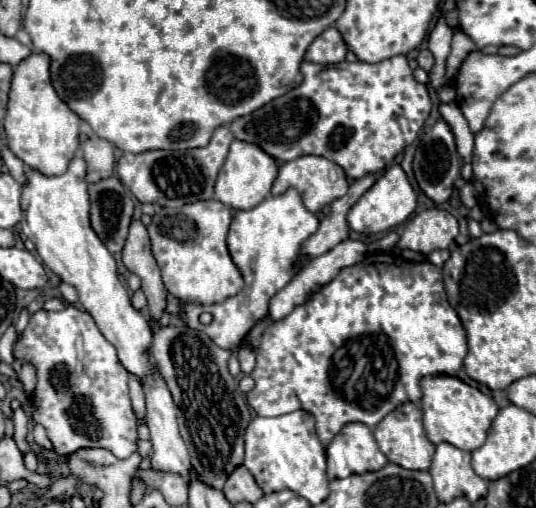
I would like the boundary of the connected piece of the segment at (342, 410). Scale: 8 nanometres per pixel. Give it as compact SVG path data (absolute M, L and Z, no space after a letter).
M378 253L358 265L342 269L340 275L314 293L308 303L266 327L262 335L262 351L258 345L256 367L252 371L256 387L246 395L246 399L260 417L276 417L294 409L312 413L316 419L318 439L328 447L346 423L360 421L374 427L396 405L418 401L422 397L422 377L438 373L456 375L466 351L466 331L458 313L446 299L442 271L428 261L416 263L404 261L400 255Z

